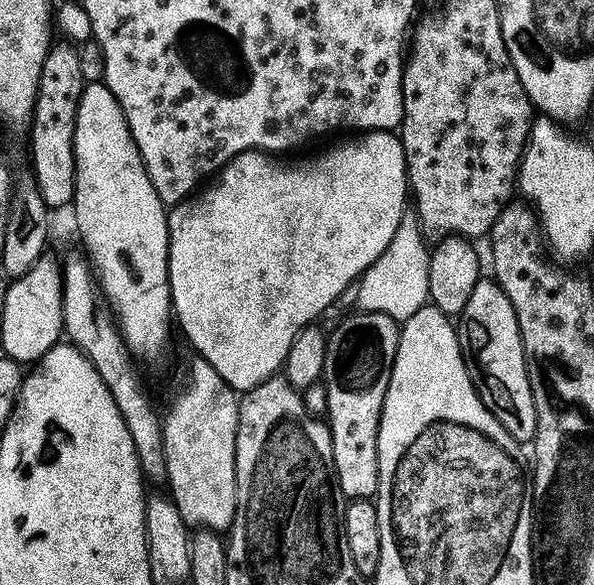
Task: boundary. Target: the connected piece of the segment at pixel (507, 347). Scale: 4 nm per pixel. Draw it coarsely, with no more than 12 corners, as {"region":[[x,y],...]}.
{"region":[[492,276],[455,328],[469,378],[507,435],[537,412],[519,319]]}

